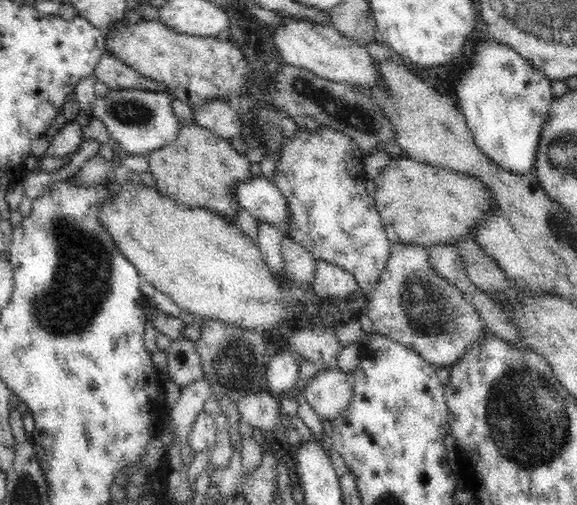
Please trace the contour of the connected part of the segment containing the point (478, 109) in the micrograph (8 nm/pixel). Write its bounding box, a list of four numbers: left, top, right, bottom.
[456,37,555,176]

